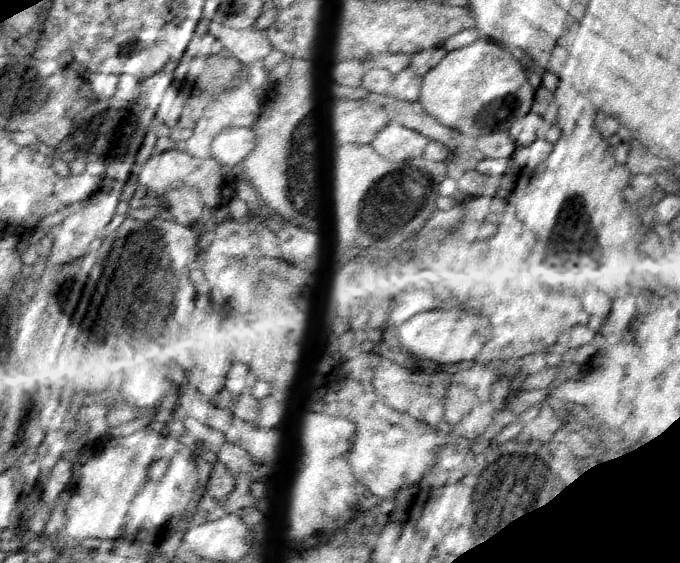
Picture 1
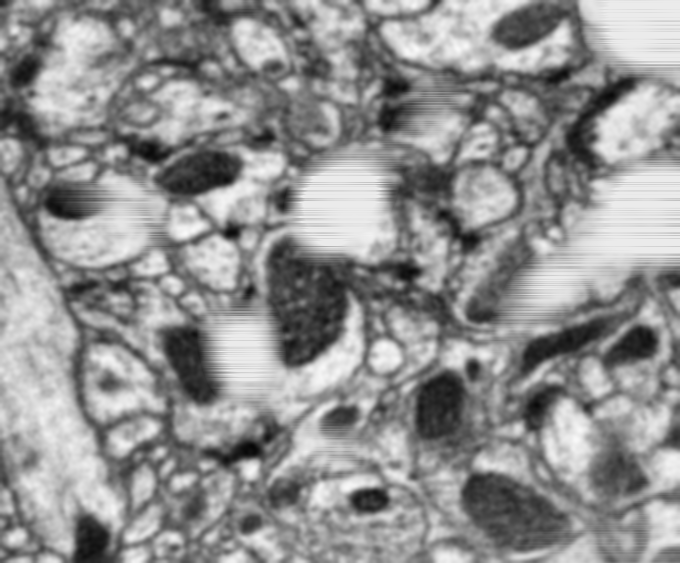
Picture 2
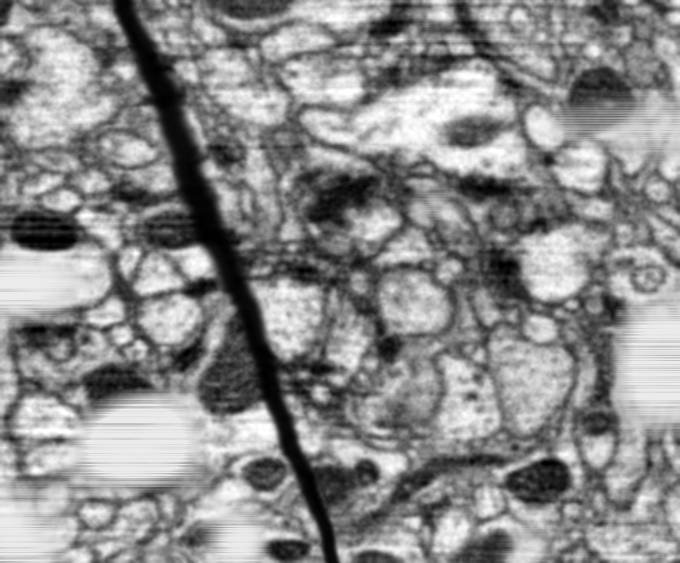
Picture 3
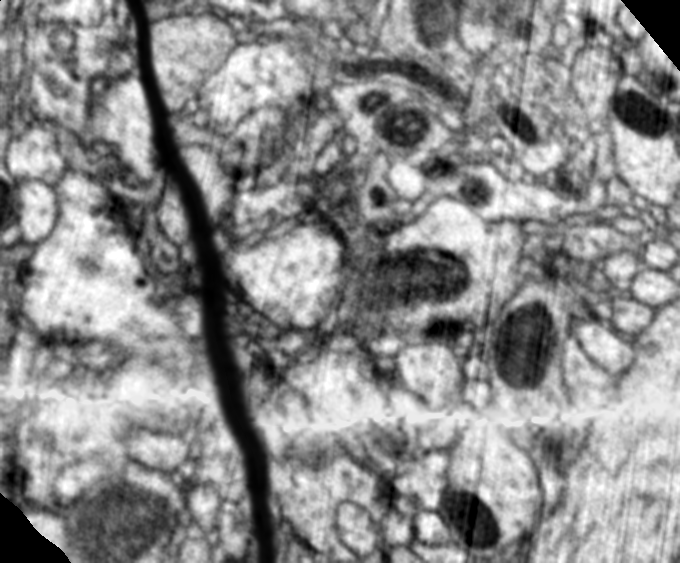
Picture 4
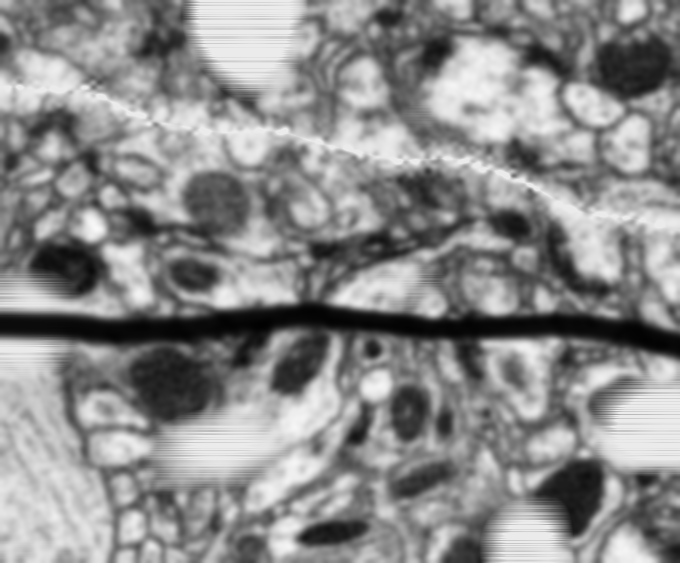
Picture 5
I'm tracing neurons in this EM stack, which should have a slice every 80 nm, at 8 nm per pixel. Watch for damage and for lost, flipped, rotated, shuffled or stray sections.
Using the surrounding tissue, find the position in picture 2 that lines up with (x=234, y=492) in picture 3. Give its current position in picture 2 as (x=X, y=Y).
(x=310, y=448)

